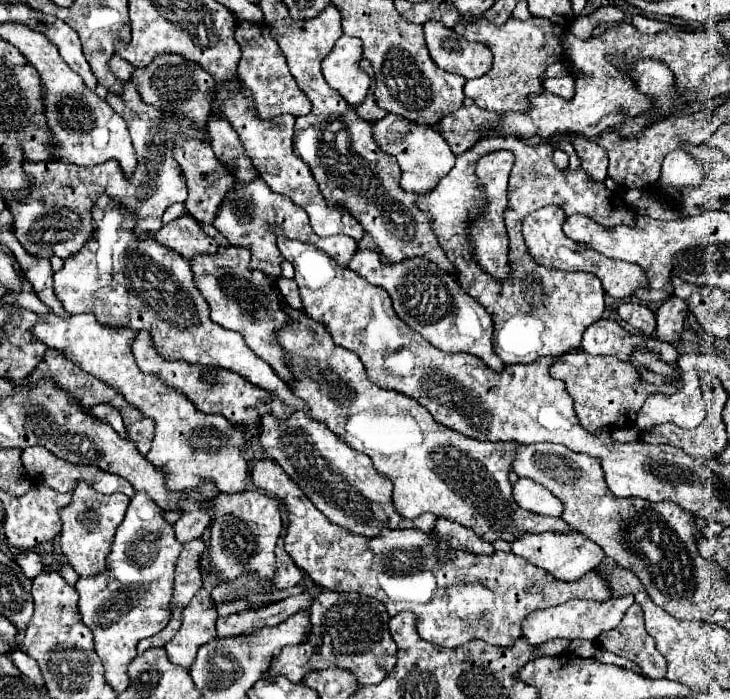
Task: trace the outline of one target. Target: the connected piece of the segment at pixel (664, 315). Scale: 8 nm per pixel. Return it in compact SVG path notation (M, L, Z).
M669 296L657 310L657 338L663 342L679 340L679 332L683 330L683 318L687 316L689 306L677 296Z

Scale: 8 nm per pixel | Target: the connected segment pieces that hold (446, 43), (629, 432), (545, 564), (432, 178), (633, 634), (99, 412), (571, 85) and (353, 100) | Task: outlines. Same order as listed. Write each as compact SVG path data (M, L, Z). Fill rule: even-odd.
M441 22L423 24L425 42L431 60L445 72L461 74L463 78L477 78L491 68L491 50L477 42L467 42Z
M637 428L613 430L613 438L615 438L617 442L635 442L635 440L639 440L639 432L637 432Z
M581 532L575 534L525 534L523 538L517 538L511 544L513 554L527 558L531 564L535 564L537 568L543 568L547 574L551 574L557 580L579 580L583 578L583 574L587 574L589 570L593 570L595 566L599 566L599 562L603 560L603 550L597 544L589 544L585 542L585 536L581 536Z
M387 114L383 120L373 122L373 134L375 140L379 142L379 146L383 146L383 150L391 156L397 158L399 166L401 166L401 188L409 190L409 192L427 192L433 190L435 184L453 168L455 164L455 154L451 152L451 148L447 146L445 138L441 134L435 134L435 130L431 130L431 126L419 126L419 124L411 124L407 120L393 114Z
M633 604L625 612L615 632L619 632L619 636L607 636L607 632L603 632L597 642L609 652L637 662L647 678L665 678L667 660L657 652L655 640L647 634L639 604Z
M97 404L97 406L87 408L87 414L93 416L93 418L97 418L97 420L101 420L101 422L105 422L105 424L111 424L113 430L115 430L121 438L125 438L125 440L129 438L129 436L127 436L127 430L125 430L125 426L123 426L121 414L119 414L113 406L109 406L109 404Z
M561 76L561 78L547 78L543 80L543 88L555 96L571 100L575 96L575 78Z
M343 34L331 54L321 62L325 82L335 88L349 104L361 104L367 90L369 78L359 68L361 42L359 38Z

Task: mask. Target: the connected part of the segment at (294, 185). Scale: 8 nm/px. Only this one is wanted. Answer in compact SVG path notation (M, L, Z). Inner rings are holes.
M239 84L239 94L235 94L235 102L225 102L223 106L219 106L223 110L223 116L231 122L233 130L239 134L247 154L251 156L251 162L255 164L255 170L259 170L261 178L269 184L271 190L289 196L295 204L299 204L311 220L311 228L317 236L333 236L333 234L347 234L355 240L361 240L363 236L363 228L359 226L359 222L347 214L345 210L337 208L337 206L327 206L315 178L311 176L311 170L307 168L307 164L297 158L293 154L293 124L295 124L295 116L285 114L285 116L277 116L271 120L259 120L253 106L251 106L251 98L247 98L247 90L243 90L243 86Z

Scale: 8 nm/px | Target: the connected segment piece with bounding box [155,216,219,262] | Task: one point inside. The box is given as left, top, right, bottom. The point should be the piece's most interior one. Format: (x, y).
(184, 235)

